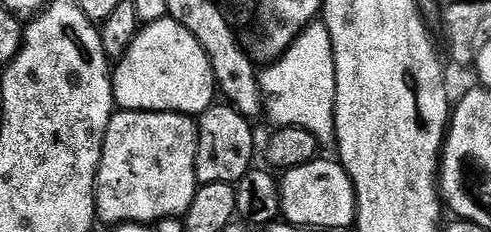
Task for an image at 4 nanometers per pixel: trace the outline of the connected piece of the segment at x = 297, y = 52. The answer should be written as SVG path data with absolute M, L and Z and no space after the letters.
M315 19L295 37L294 42L281 54L282 57L275 65L270 65L266 70L262 69L260 80L262 91L265 94L265 104L268 113L278 120L279 126L295 125L301 129L312 131L319 143L333 142L334 132L334 108L336 107L336 67L334 66L334 48L332 39L325 21Z

